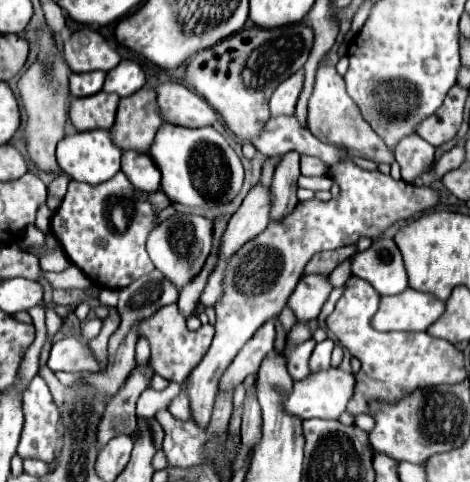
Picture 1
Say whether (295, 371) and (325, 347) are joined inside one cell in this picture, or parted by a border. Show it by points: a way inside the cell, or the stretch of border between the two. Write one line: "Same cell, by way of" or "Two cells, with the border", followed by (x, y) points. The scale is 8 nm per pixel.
Two cells, with the border (311, 372), (309, 360), (312, 356), (312, 353), (314, 352), (317, 343)

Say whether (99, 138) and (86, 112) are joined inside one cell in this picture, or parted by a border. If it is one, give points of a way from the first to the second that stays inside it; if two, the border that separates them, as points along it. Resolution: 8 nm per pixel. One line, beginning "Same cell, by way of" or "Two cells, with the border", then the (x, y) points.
Two cells, with the border (73, 131), (84, 132), (93, 131), (94, 129), (109, 130)

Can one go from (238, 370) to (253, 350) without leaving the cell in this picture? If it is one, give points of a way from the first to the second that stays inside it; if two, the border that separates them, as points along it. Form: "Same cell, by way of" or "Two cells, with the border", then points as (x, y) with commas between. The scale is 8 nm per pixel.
Same cell, by way of (242, 359)

